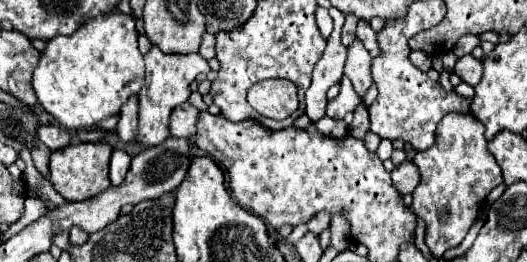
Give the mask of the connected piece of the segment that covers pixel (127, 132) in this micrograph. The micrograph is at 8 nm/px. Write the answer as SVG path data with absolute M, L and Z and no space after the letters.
M130 96L130 100L122 106L122 114L118 114L116 134L124 142L132 142L136 130L138 130L138 98Z

